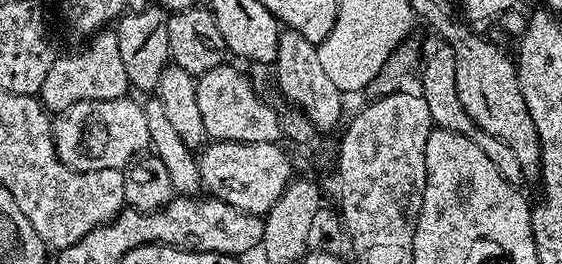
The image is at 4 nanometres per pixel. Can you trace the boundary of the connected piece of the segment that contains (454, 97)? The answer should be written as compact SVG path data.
M440 45L436 52L429 57L424 63L424 72L420 75L419 94L424 96L426 101L426 109L430 109L430 117L433 124L439 130L453 131L462 137L466 137L470 141L474 141L474 145L478 145L478 149L482 149L482 153L486 153L486 157L490 157L490 161L494 161L494 169L498 169L498 173L508 183L513 185L521 182L522 176L520 166L518 165L518 157L514 157L514 149L510 149L510 145L506 145L502 141L498 141L498 137L487 135L478 124L472 120L466 113L466 109L462 109L462 101L458 101L458 91L454 85L454 61L456 60L456 52L451 46Z

